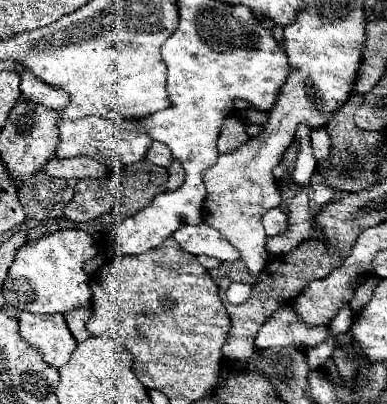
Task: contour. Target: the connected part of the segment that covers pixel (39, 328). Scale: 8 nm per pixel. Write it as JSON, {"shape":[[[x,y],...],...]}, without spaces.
{"shape":[[[19,313],[19,331],[25,341],[35,345],[45,361],[53,367],[63,367],[73,349],[77,347],[77,339],[69,331],[63,315],[33,315],[33,313]]]}

